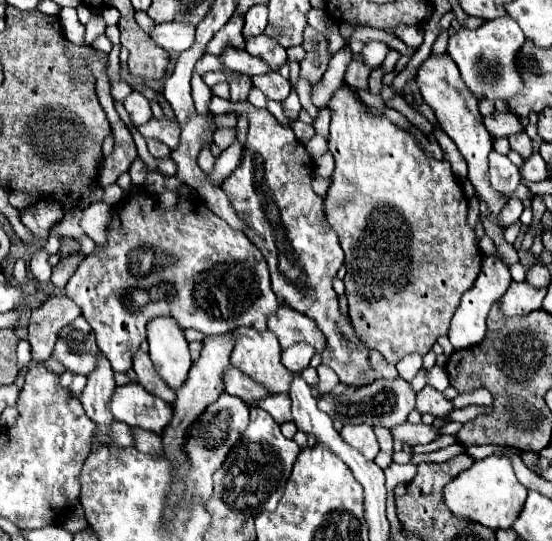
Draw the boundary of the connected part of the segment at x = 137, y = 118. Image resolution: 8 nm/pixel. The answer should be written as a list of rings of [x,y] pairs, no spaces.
[[[135,90],[127,96],[125,108],[127,108],[127,112],[129,112],[129,116],[131,116],[131,120],[133,120],[135,126],[141,126],[143,122],[149,122],[149,120],[153,118],[149,100],[147,100],[143,94],[135,92]]]

